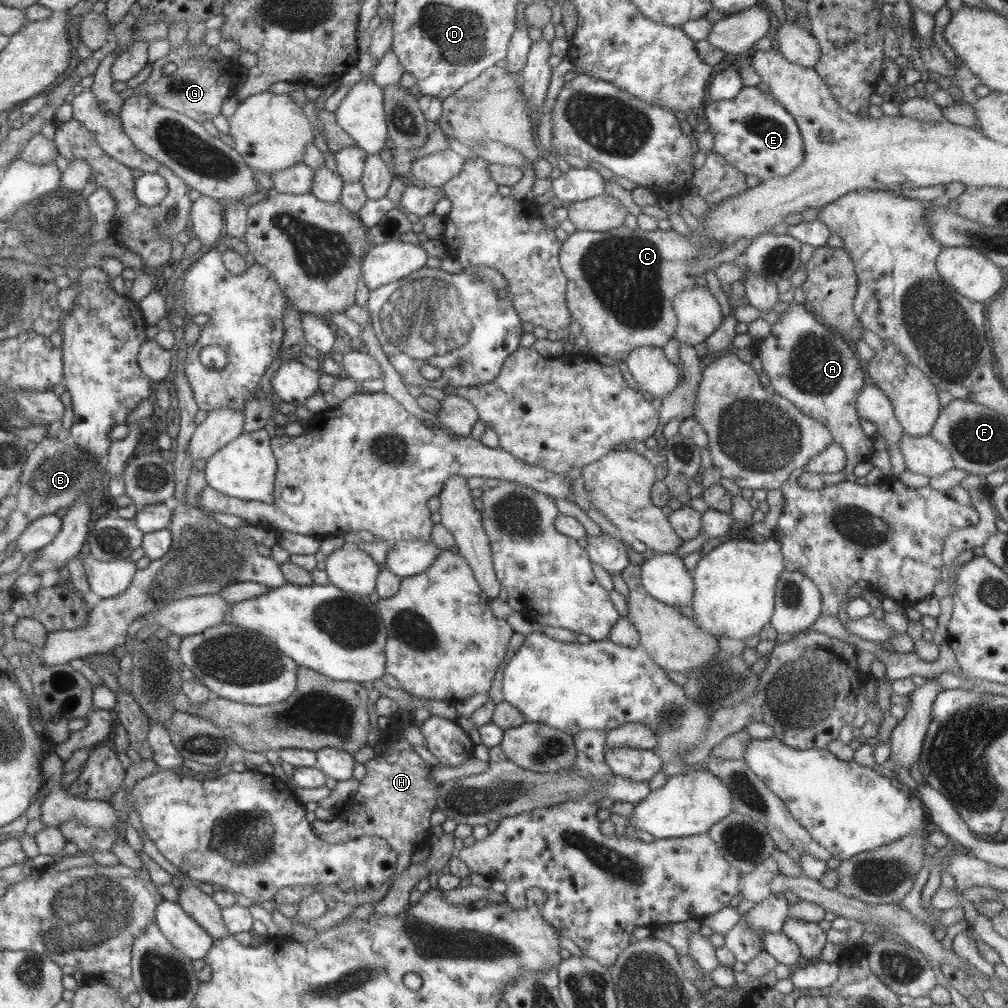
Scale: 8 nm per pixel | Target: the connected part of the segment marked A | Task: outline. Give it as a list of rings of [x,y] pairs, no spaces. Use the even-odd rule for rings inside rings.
[[[792,302],[785,312],[779,314],[777,321],[770,325],[770,329],[770,334],[759,340],[759,346],[756,349],[752,349],[753,356],[761,361],[762,371],[769,379],[769,389],[781,398],[792,402],[803,414],[822,423],[831,434],[833,443],[839,445],[846,456],[846,463],[841,470],[835,473],[802,472],[796,481],[807,490],[819,490],[836,482],[844,481],[845,476],[851,474],[858,462],[867,460],[874,452],[872,437],[865,436],[862,432],[855,408],[857,395],[865,386],[862,367],[856,360],[851,346],[842,339],[841,334],[831,327],[820,324],[806,304]]]

